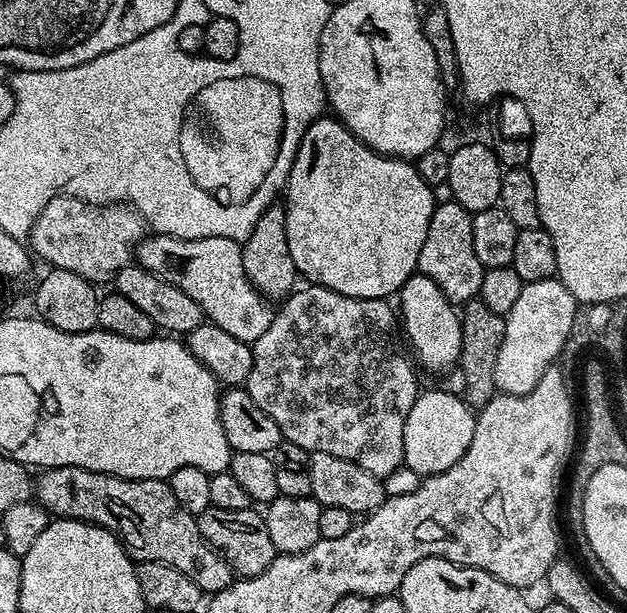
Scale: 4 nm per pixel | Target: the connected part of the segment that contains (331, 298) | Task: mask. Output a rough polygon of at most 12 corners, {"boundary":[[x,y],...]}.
{"boundary":[[297,287],[251,344],[287,443],[385,478],[418,395],[387,299]]}

